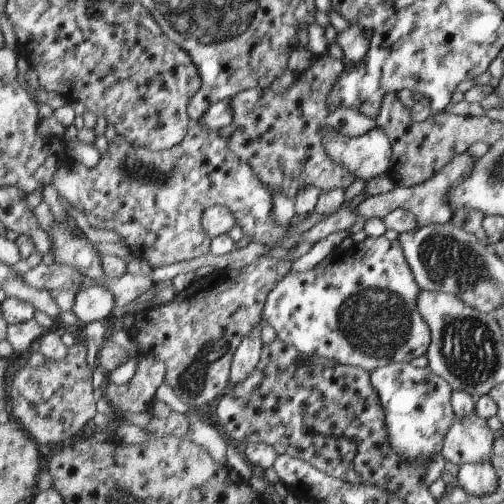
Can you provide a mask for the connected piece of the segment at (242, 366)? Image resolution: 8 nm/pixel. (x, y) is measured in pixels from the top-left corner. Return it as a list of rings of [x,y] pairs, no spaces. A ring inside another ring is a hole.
[[[255,326],[249,336],[243,338],[239,342],[239,346],[235,349],[231,359],[230,371],[228,374],[228,387],[227,389],[233,388],[235,384],[243,382],[257,366],[259,355],[261,354],[261,339],[259,338],[260,326]]]

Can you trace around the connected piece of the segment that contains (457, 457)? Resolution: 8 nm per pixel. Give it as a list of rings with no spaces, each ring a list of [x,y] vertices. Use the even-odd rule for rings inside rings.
[[[471,412],[461,420],[453,419],[453,424],[447,428],[447,434],[443,438],[440,453],[445,462],[457,466],[490,463],[493,441],[493,432],[486,420]]]

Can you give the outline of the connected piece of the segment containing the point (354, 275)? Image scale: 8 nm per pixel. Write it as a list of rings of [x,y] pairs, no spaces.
[[[383,235],[377,238],[366,236],[363,241],[321,260],[311,270],[287,272],[266,294],[262,321],[273,327],[277,339],[287,346],[294,346],[301,354],[316,354],[371,372],[389,363],[409,363],[426,353],[430,334],[416,308],[419,291],[399,241],[389,241]]]

